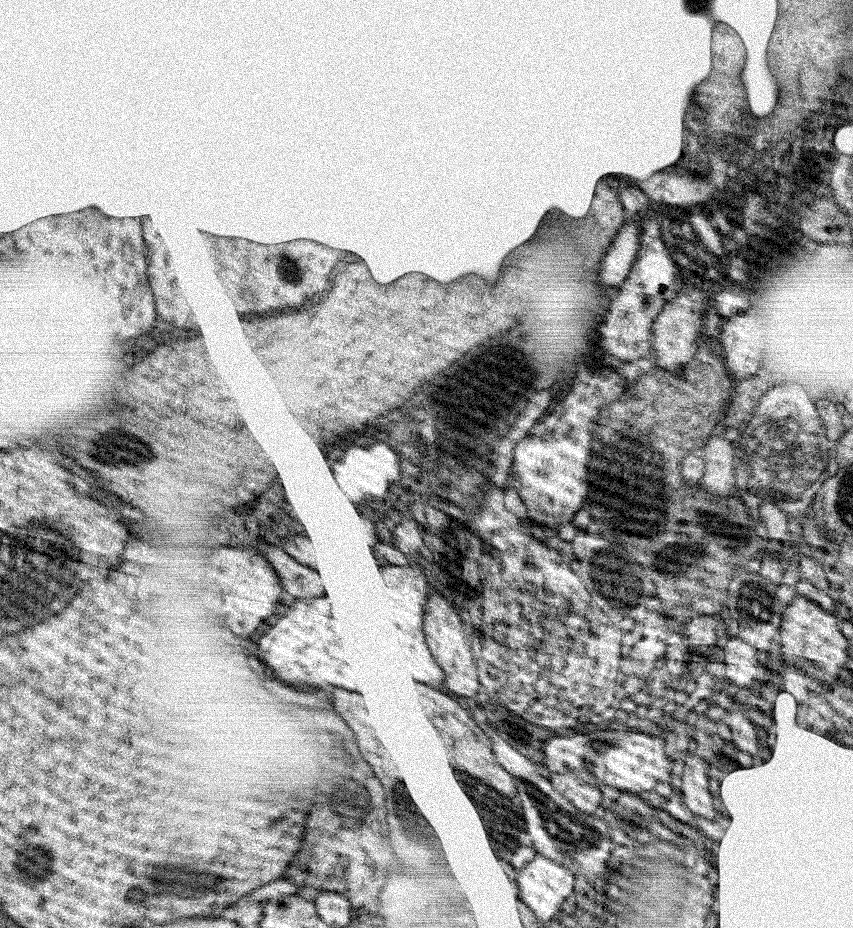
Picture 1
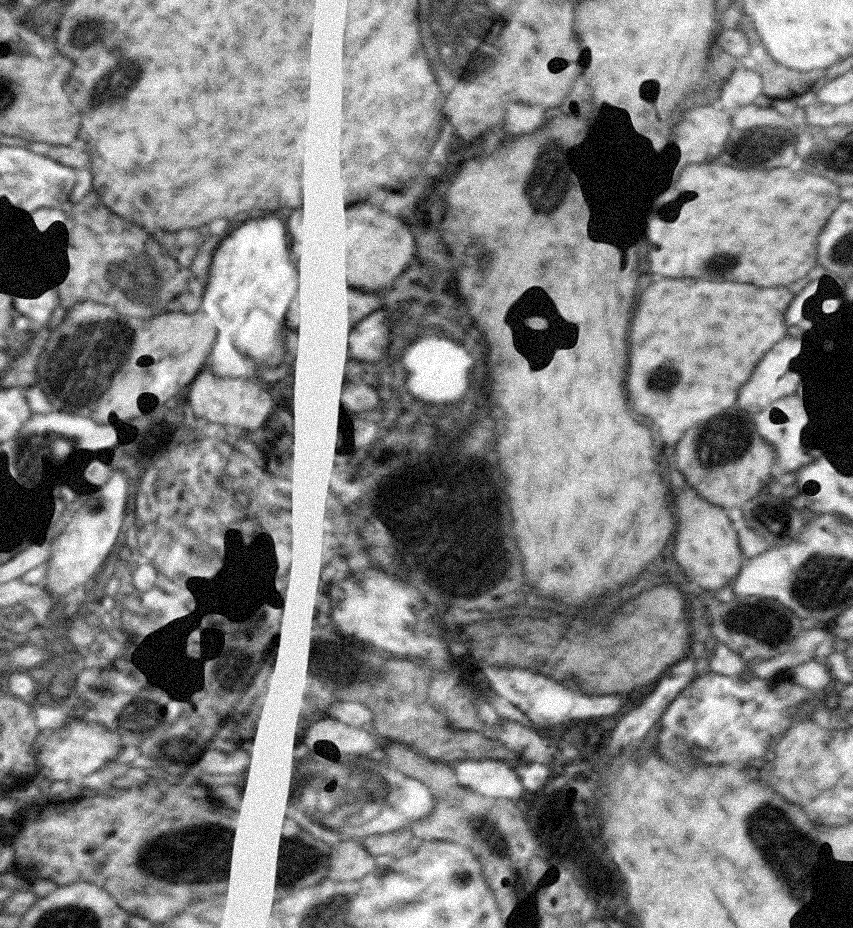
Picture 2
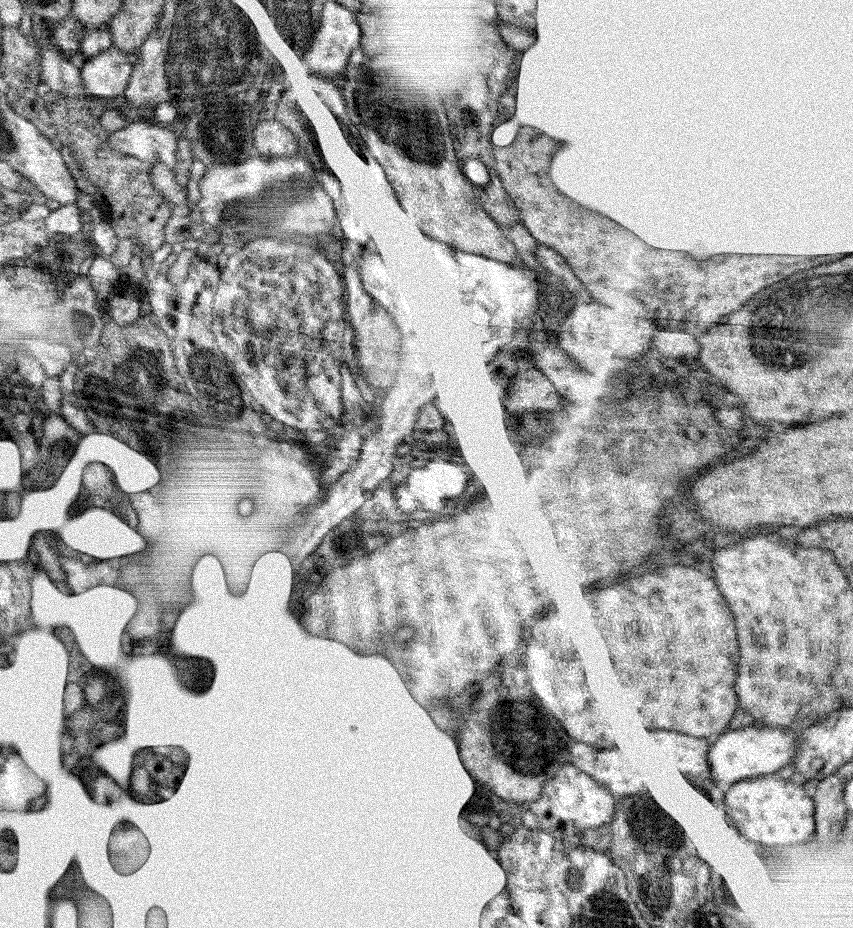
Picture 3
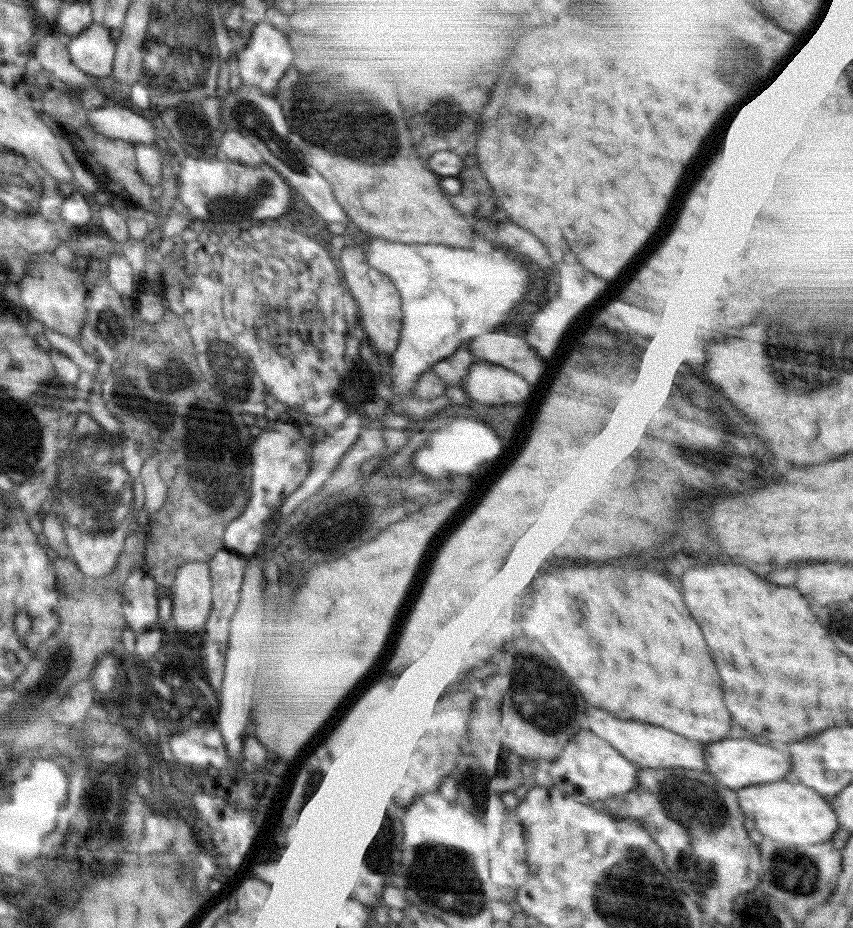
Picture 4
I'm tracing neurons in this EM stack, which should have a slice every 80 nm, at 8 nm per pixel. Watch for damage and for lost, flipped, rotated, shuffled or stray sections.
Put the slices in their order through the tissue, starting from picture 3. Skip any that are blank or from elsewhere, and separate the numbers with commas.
3, 4, 1, 2

